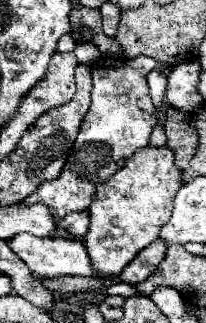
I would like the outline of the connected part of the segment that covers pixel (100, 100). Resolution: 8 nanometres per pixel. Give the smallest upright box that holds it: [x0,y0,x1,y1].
[22,56,170,220]

